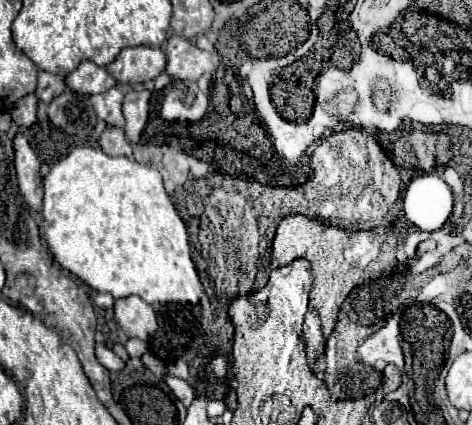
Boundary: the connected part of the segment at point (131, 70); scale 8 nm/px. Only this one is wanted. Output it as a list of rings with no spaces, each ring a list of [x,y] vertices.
[[[134,46],[124,48],[114,62],[106,66],[106,70],[120,84],[136,84],[154,80],[166,66],[166,56],[160,48],[152,46]]]

